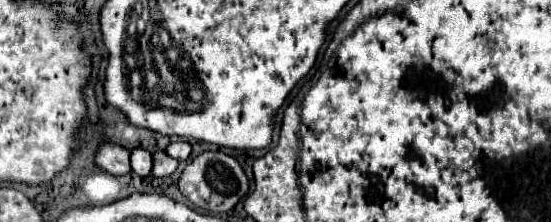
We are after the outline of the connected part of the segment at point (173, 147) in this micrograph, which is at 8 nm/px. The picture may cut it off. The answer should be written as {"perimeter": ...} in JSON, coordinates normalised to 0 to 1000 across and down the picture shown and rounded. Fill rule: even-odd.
{"perimeter":[[[312,640],[301,667],[301,694],[312,703],[316,721],[341,721],[345,685],[348,685],[348,667],[345,667],[341,640]]]}

